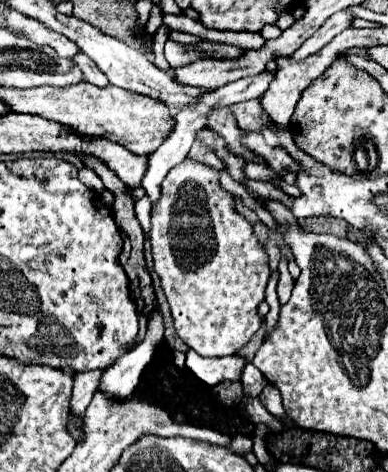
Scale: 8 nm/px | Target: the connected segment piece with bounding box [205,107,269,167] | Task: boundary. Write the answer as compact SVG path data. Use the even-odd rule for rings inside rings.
M213 107L209 111L209 115L207 115L205 127L209 127L211 131L217 131L217 135L221 135L225 139L225 143L227 143L225 147L229 151L233 151L233 155L243 157L249 163L259 163L259 165L269 167L269 163L265 163L265 159L261 159L259 155L253 155L253 151L249 151L243 145L243 141L241 141L243 139L243 131L239 129L231 107Z

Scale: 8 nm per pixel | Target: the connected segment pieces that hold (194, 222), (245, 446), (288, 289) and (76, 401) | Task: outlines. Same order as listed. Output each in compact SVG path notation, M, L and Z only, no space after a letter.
M185 159L181 165L173 167L173 171L169 171L169 175L165 177L165 181L163 181L163 185L161 185L161 199L157 199L157 203L155 203L153 209L151 209L151 231L149 231L149 239L151 239L153 267L155 267L155 273L157 273L159 279L161 279L163 293L165 293L165 297L167 297L167 301L169 301L177 335L179 335L193 351L197 351L197 353L201 353L201 355L207 355L207 357L233 355L233 353L237 353L241 347L245 347L245 345L253 339L253 335L257 333L257 329L261 327L261 323L265 321L265 317L261 317L261 315L257 313L257 307L259 307L259 303L265 299L265 285L267 285L269 275L271 275L271 271L269 271L269 255L267 255L267 251L263 249L263 245L259 243L259 239L255 237L251 223L235 211L235 199L233 199L233 195L219 185L219 171L213 169L213 167L209 167L209 165L203 165L203 163L199 163L199 161L193 161L193 159Z
M235 435L235 437L231 439L229 451L237 453L237 455L243 455L245 451L251 451L251 447L253 447L253 441L251 441L249 437L245 437L245 435Z
M282 257L278 265L277 295L281 305L285 304L291 296L294 280L288 271L287 259Z
M85 371L85 373L77 373L75 381L73 381L73 397L69 403L69 415L81 419L85 415L87 405L93 399L93 393L99 385L99 377L103 371Z

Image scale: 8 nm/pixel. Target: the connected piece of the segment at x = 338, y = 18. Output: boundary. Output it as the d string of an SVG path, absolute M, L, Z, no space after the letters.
M347 9L333 13L333 15L327 19L327 23L321 25L321 29L319 29L311 39L307 39L307 41L293 53L293 59L305 59L309 53L321 49L325 43L329 43L329 39L333 39L333 35L337 35L337 33L341 33L343 29L351 27L353 19L355 19L355 15L353 15L351 11L347 11Z

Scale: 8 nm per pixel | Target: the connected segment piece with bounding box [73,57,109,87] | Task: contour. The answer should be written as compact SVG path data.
M75 57L73 61L81 67L81 71L85 75L85 81L89 81L97 87L107 87L109 85L109 81L105 79L105 73L101 73L101 69L89 57Z

